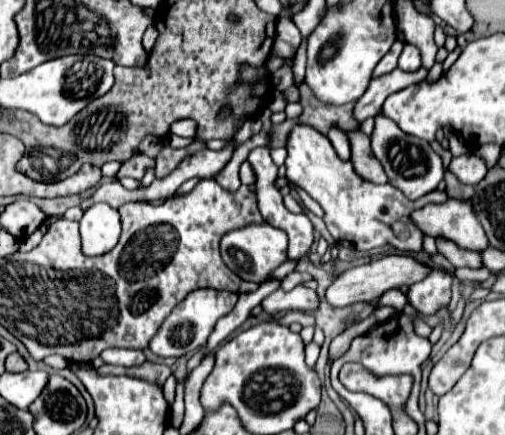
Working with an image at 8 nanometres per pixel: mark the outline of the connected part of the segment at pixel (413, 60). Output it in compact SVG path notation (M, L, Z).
M405 44L403 54L399 58L399 68L405 70L405 72L415 72L417 68L421 68L421 56L419 56L419 52L417 52L415 46Z

